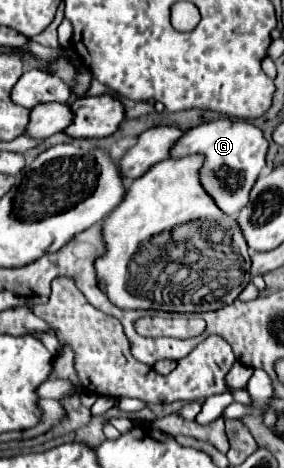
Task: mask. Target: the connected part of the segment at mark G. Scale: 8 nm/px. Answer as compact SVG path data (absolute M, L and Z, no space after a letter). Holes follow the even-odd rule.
M221 118L221 120L213 120L213 122L205 122L199 124L191 130L187 130L169 150L169 158L183 158L183 156L193 156L193 154L201 154L203 156L203 168L199 170L199 180L205 188L205 192L215 200L217 208L221 212L227 212L227 216L235 216L245 204L247 204L247 196L257 180L257 176L261 174L261 170L265 168L265 154L267 154L267 140L263 138L263 132L253 126L247 120L229 120L229 118ZM221 168L229 168L233 172L243 172L241 176L241 186L235 192L227 192L223 188L223 182L219 180L217 172Z

